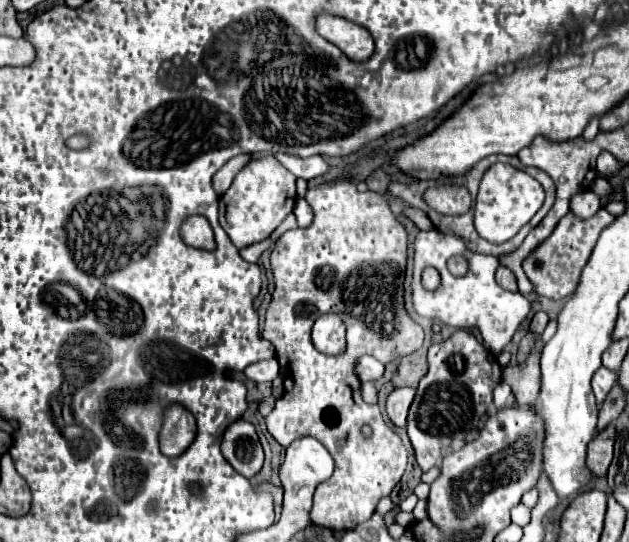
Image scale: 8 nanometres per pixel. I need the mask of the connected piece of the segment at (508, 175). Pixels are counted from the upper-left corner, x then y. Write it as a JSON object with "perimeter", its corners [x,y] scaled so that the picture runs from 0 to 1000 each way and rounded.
{"perimeter":[[[789,301],[769,319],[763,334],[754,393],[755,423],[773,445],[801,448],[811,437],[817,437],[849,400],[865,367],[865,349],[862,341],[855,341],[849,327],[817,312],[814,304]]]}

